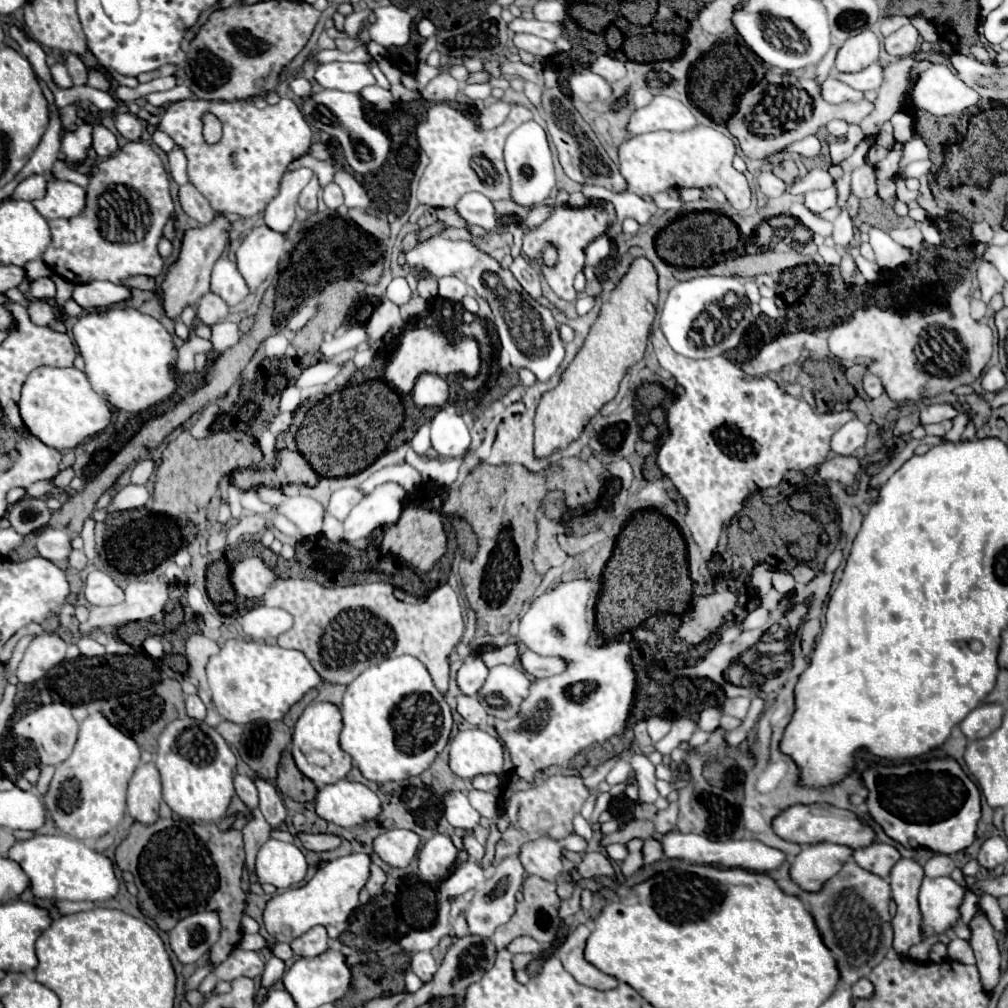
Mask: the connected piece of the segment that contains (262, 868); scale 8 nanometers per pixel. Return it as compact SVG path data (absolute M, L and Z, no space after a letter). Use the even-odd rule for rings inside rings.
M271 838L259 848L255 872L261 884L269 882L275 888L293 888L305 878L307 862L295 844Z

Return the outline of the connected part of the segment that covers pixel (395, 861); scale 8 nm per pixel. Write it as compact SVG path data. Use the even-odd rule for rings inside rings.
M393 828L379 834L373 840L373 850L385 864L395 868L405 868L409 866L411 858L417 854L419 844L421 844L421 838L415 836L415 832Z

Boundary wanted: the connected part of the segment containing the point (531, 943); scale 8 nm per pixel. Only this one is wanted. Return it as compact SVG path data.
M519 936L519 938L515 938L515 940L507 946L507 950L509 950L511 954L519 954L519 952L539 954L539 952L541 952L541 944L539 944L537 940L533 940L533 938L529 938L529 936Z

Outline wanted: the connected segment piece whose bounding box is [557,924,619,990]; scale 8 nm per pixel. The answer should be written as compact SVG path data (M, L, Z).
M579 924L561 944L561 948L557 950L559 960L563 964L563 968L583 986L595 988L595 990L613 990L617 988L619 980L615 980L613 976L607 976L603 972L599 972L593 964L589 964L583 958L583 948L587 942L587 936L591 934L589 924Z

